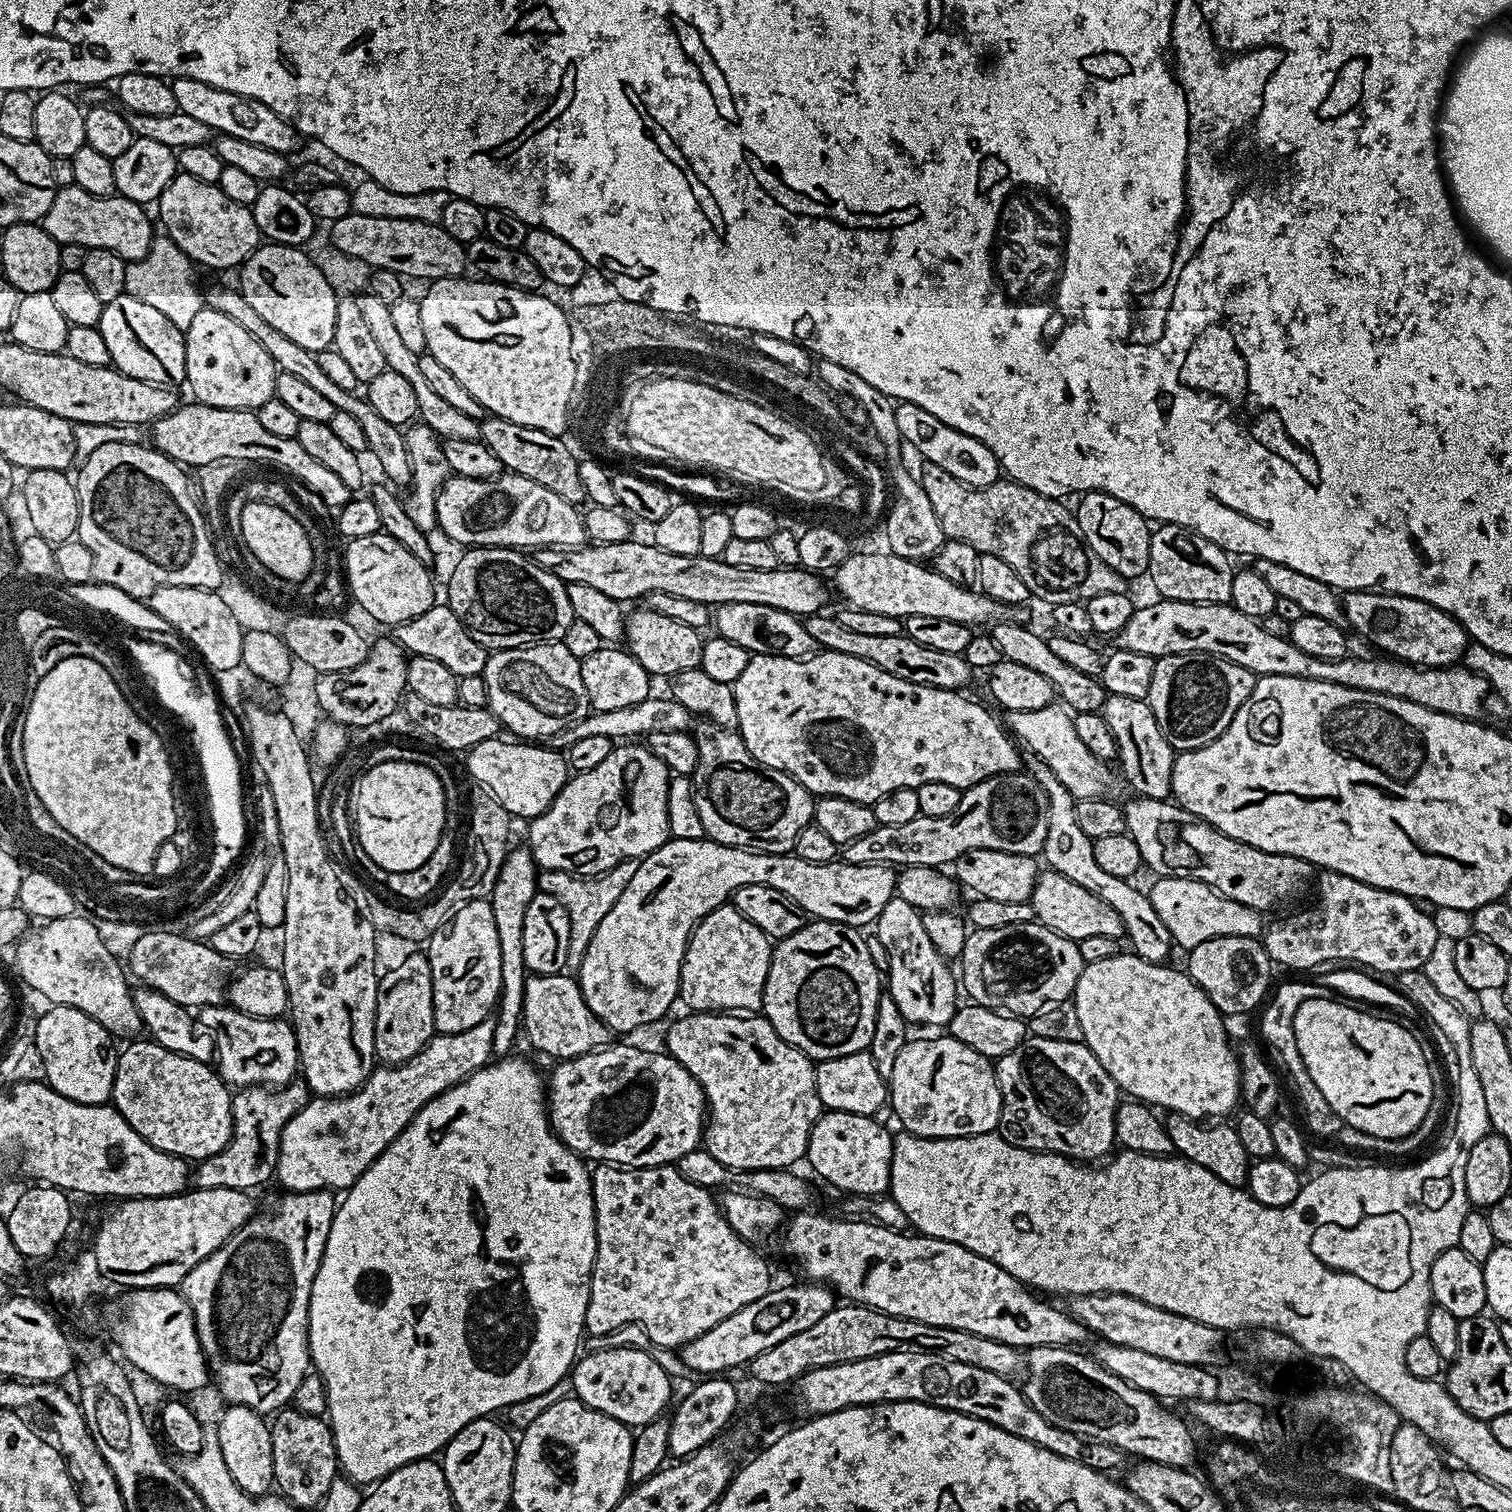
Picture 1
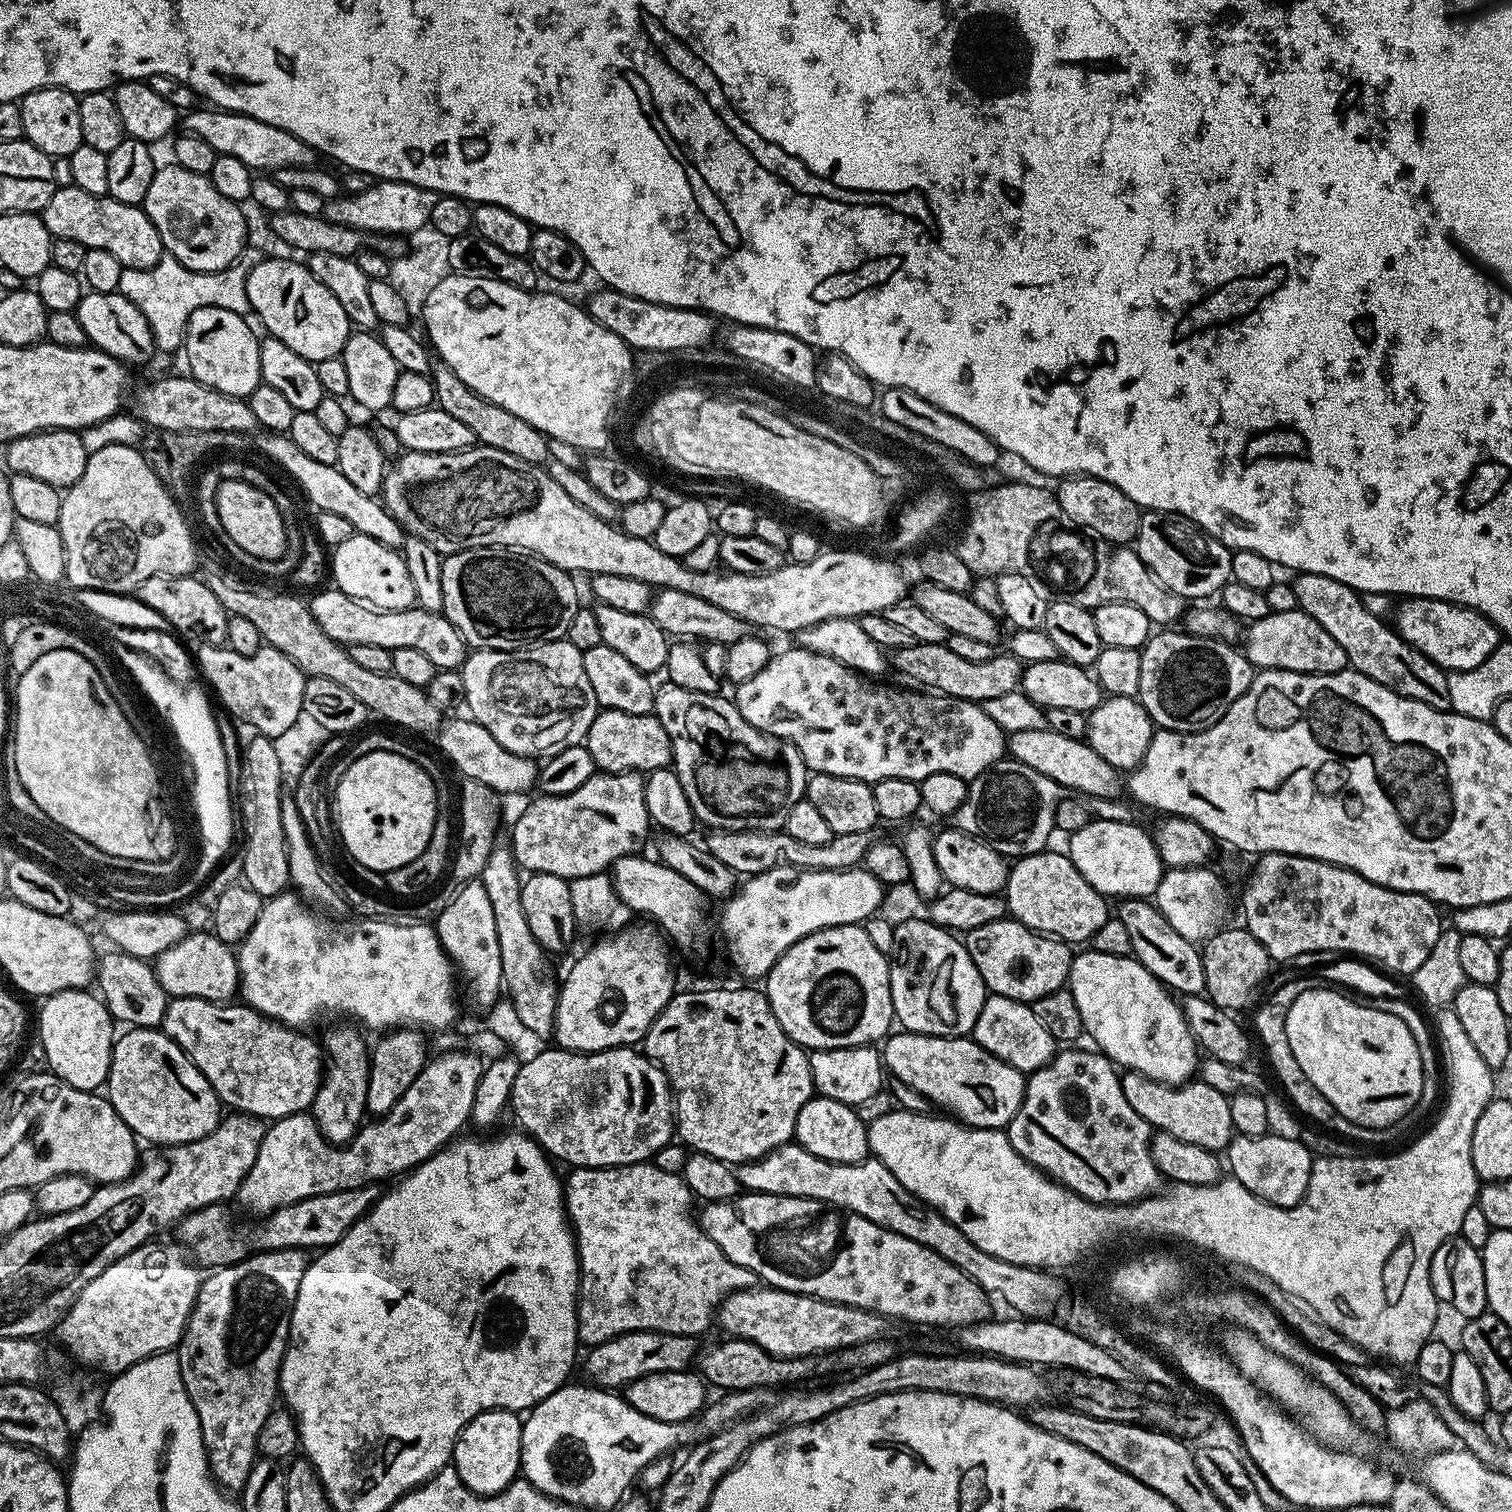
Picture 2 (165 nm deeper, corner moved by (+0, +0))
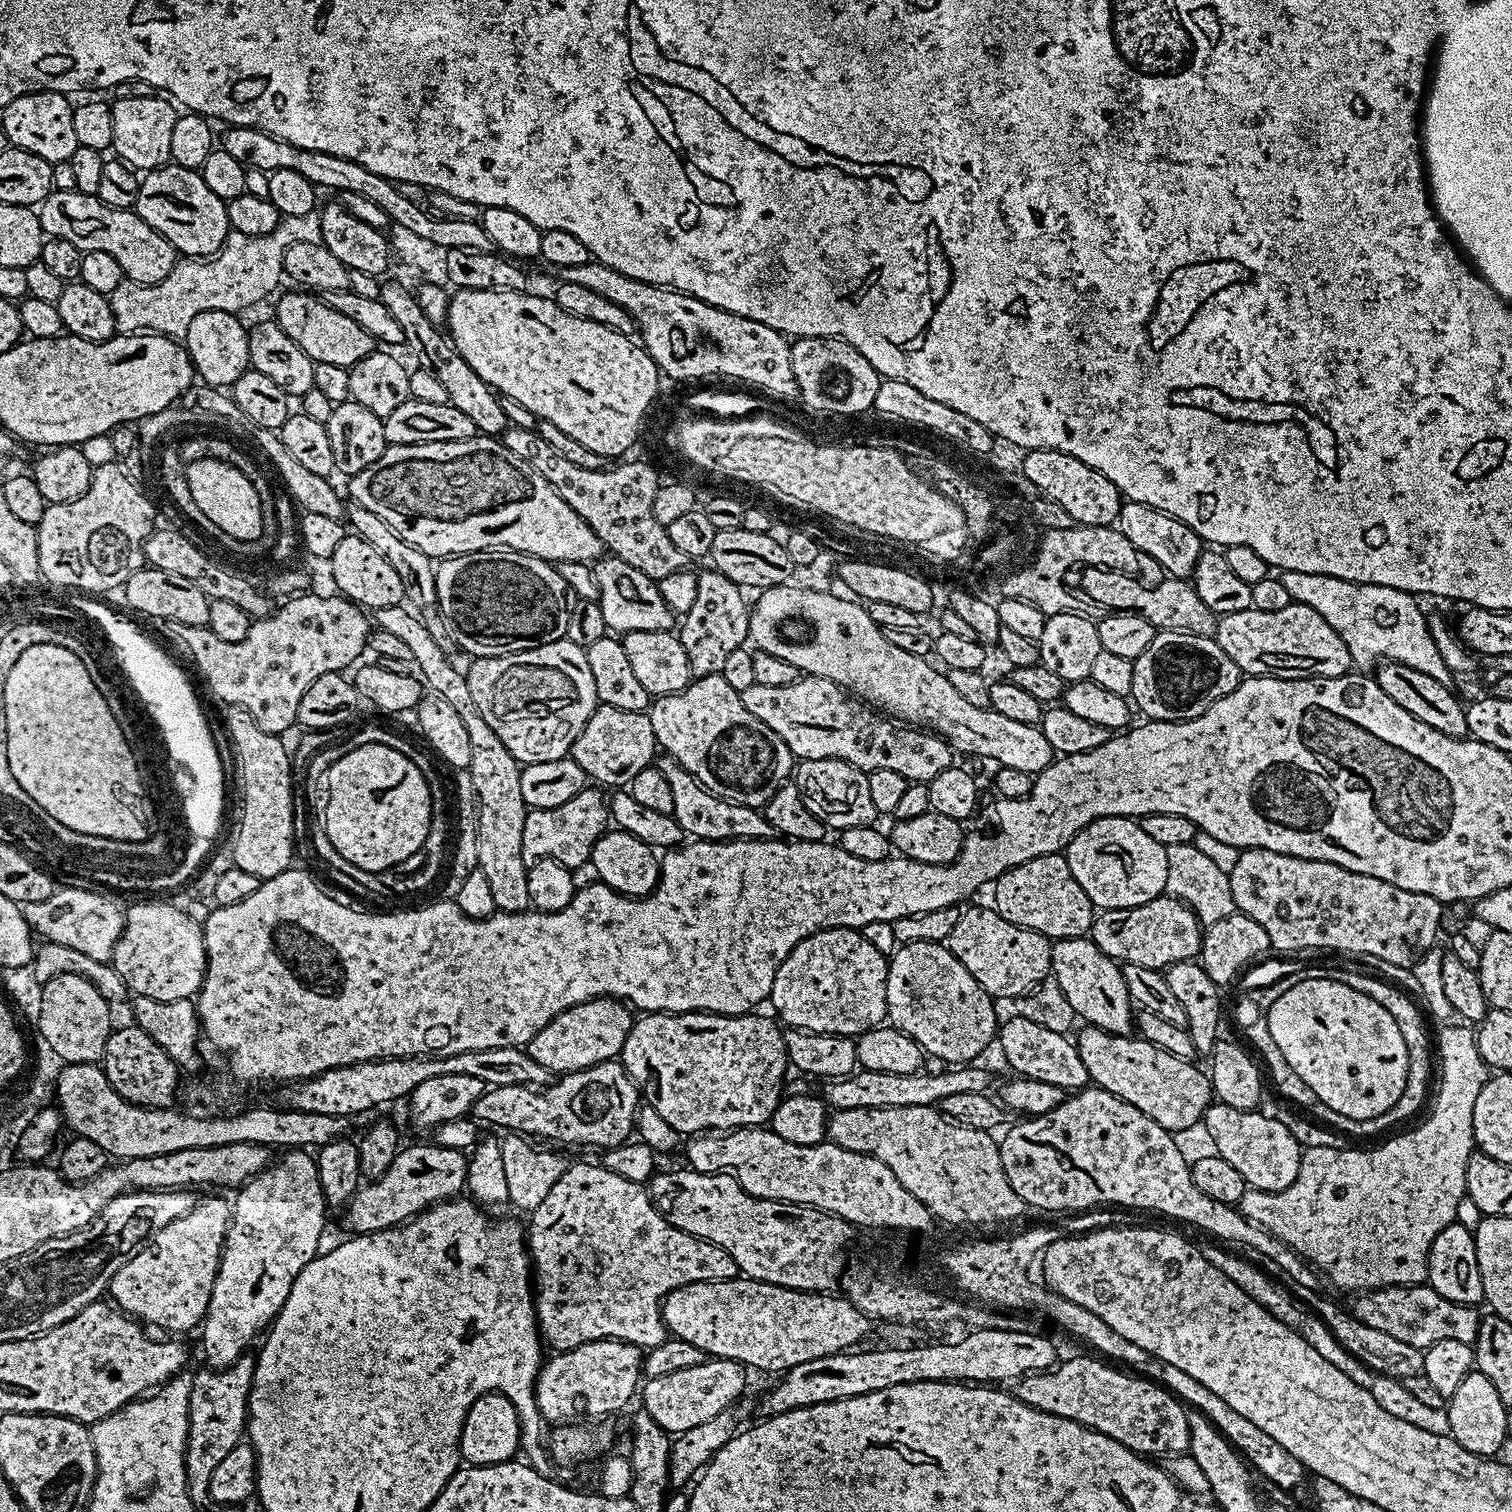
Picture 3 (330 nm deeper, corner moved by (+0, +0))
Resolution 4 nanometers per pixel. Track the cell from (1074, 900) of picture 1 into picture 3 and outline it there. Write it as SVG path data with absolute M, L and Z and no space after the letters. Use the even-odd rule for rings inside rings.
M1064 854L1039 856L1022 862L994 881L996 901L994 907L1002 918L1023 928L1040 932L1053 941L1074 940L1089 935L1094 919L1094 905L1078 886L1078 878L1070 874L1068 857Z

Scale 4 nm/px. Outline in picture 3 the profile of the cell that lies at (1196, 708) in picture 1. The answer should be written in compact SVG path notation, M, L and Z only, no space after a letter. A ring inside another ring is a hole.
M1157 631L1156 637L1142 650L1134 666L1134 686L1131 699L1135 707L1145 712L1148 720L1193 720L1218 698L1230 694L1240 685L1240 667L1218 646L1210 636L1186 634L1185 632Z

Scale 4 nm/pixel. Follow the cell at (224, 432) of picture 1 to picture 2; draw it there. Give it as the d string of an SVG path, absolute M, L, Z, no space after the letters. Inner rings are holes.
M264 434L260 440L260 448L276 464L281 464L290 475L296 479L296 484L308 495L308 500L313 504L313 509L339 514L350 522L353 533L374 538L374 542L382 542L387 548L403 549L406 533L401 524L389 514L388 509L377 497L362 494L356 489L334 464L318 462L307 454L302 454L298 446L284 434Z

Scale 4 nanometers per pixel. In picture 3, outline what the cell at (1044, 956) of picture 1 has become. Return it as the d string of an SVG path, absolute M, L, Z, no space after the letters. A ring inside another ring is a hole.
M992 906L965 907L958 918L958 926L950 930L946 946L993 998L1019 998L1036 984L1049 979L1052 970L1053 941L1040 932L1002 918Z

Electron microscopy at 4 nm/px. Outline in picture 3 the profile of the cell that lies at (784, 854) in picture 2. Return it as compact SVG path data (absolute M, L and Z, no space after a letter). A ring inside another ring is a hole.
M664 758L658 764L674 796L671 816L676 819L681 833L692 840L771 840L777 835L774 826L759 808L732 804L706 791L680 764L671 758Z

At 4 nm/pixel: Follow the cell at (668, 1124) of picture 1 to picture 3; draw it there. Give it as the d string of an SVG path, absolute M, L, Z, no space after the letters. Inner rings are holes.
M615 1059L604 1060L580 1072L565 1072L539 1090L526 1084L489 1087L478 1098L474 1116L485 1125L493 1124L528 1138L541 1136L560 1144L607 1150L617 1148L631 1137L628 1135L633 1135L641 1104L641 1089L628 1077L619 1059Z

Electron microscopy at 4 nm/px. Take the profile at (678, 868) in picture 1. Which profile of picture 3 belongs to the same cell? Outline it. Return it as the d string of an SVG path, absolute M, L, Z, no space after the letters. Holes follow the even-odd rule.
M597 996L595 1000L587 1000L581 1004L575 1004L562 1014L558 1014L526 1046L530 1058L546 1066L554 1074L565 1072L580 1072L583 1068L589 1068L595 1064L601 1064L604 1060L615 1060L619 1057L622 1046L630 1034L634 1023L634 1016L629 1005L625 1001L617 1000L610 996Z

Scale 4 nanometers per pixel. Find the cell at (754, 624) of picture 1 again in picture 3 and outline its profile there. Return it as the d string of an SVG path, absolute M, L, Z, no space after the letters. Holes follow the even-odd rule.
M601 558L595 561L594 575L598 582L598 603L605 629L623 634L634 630L667 632L673 627L674 613L662 598L660 585L653 577L642 574L642 570L615 558Z

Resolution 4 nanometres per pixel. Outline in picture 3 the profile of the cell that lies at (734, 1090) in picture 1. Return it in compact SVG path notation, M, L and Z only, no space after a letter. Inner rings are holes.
M650 1012L641 1015L633 1023L618 1059L628 1077L642 1086L642 1096L646 1103L654 1106L654 1110L658 1110L658 1114L662 1114L662 1118L666 1118L666 1122L670 1122L676 1132L708 1134L713 1130L764 1126L771 1121L774 1110L780 1105L785 1091L784 1071L789 1071L790 1065L781 1025L771 1015L756 1015Z

